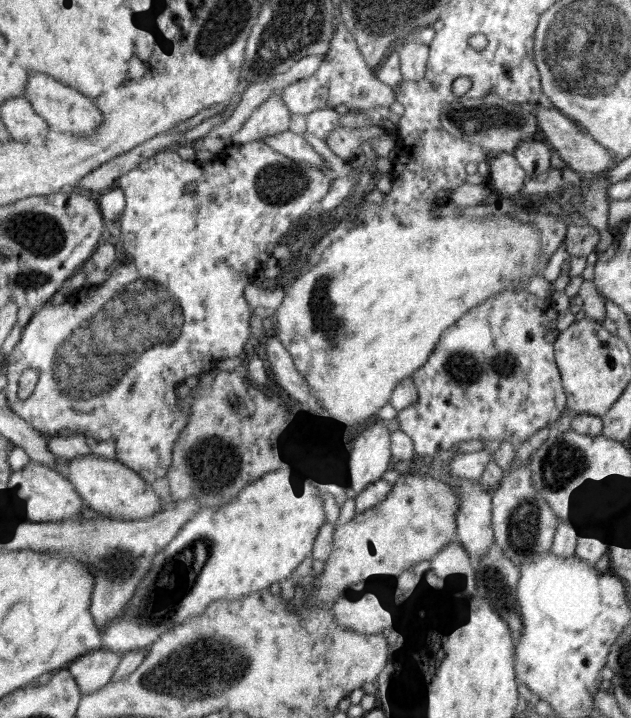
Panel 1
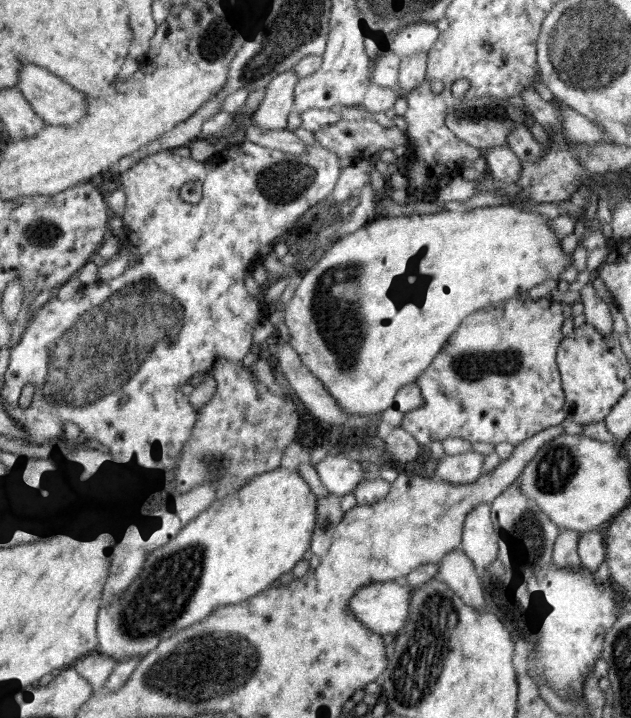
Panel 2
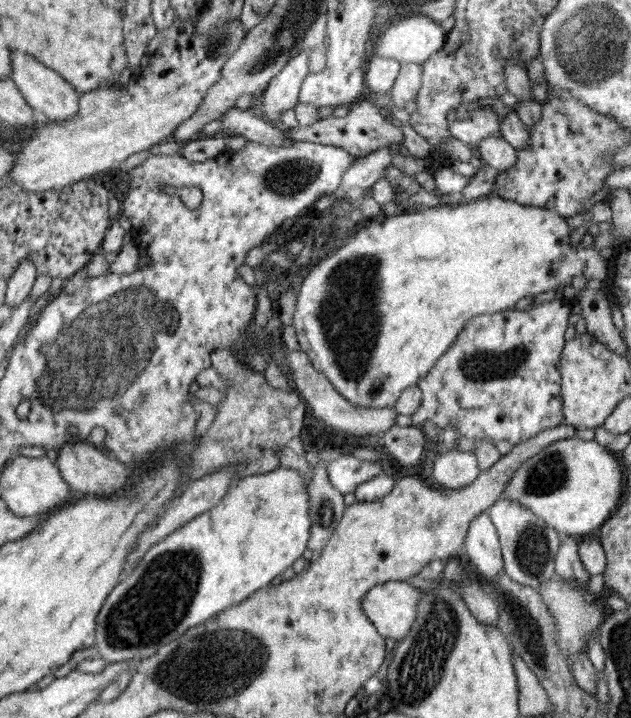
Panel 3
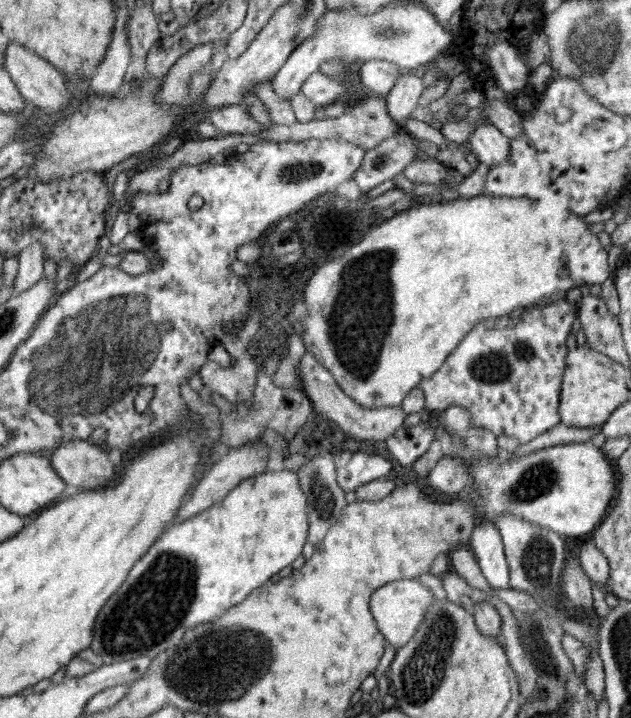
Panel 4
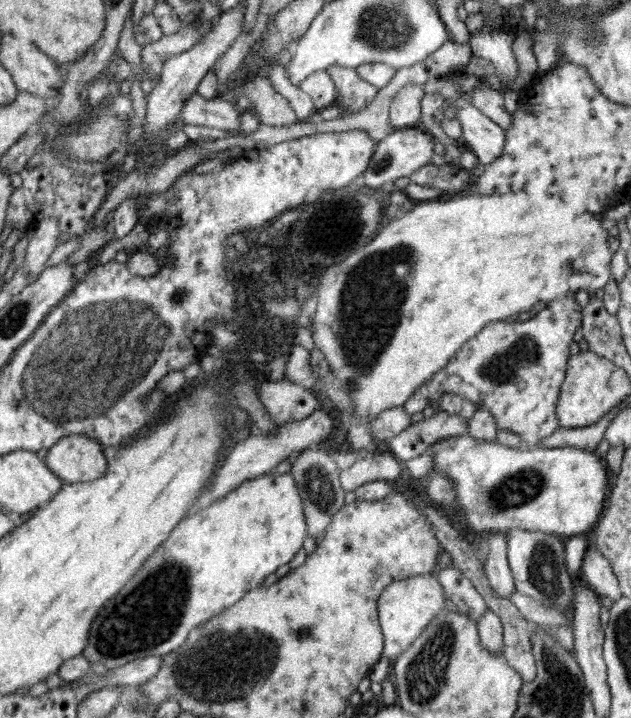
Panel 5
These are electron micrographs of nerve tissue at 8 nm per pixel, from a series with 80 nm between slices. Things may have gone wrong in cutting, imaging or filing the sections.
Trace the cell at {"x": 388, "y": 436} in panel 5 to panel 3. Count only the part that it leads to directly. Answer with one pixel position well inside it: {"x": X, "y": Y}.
{"x": 328, "y": 404}

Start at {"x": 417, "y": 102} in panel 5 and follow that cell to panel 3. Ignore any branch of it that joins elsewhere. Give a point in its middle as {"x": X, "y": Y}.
{"x": 408, "y": 84}

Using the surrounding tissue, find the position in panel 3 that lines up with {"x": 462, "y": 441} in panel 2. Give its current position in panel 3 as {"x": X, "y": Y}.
{"x": 462, "y": 441}

